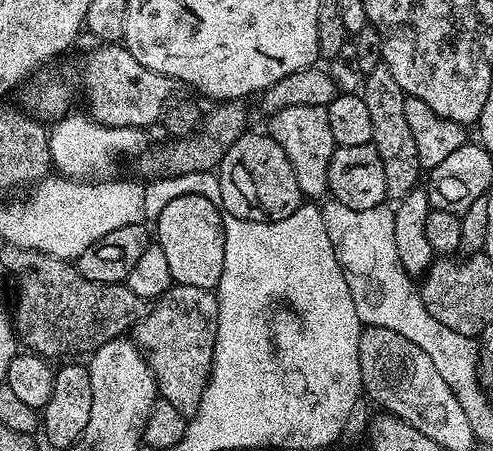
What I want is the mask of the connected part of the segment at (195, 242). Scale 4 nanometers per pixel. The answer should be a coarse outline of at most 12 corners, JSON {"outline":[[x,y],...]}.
{"outline":[[181,193],[155,244],[174,282],[216,290],[225,222],[218,202]]}

